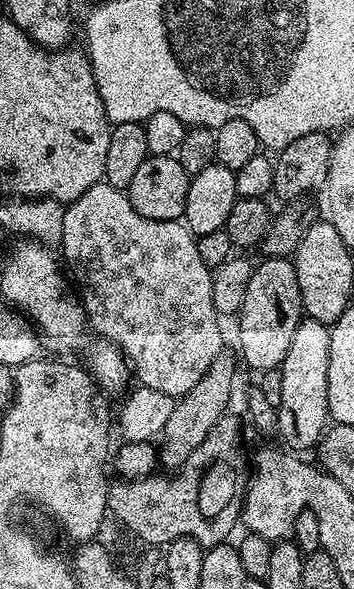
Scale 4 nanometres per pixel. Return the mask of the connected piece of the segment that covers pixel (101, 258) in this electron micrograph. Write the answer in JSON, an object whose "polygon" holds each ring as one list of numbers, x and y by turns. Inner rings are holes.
{"polygon":[[102,181,91,185,83,197,66,206,59,251,63,259,65,254,81,286,79,298,85,308,88,326,92,330,94,327,104,342,113,343,121,350,142,388,159,389,159,393,180,397,199,385,217,356,222,354,222,320,211,298,213,272,203,257,199,257,197,239,184,222,143,217,143,213,131,205,122,188]]}

